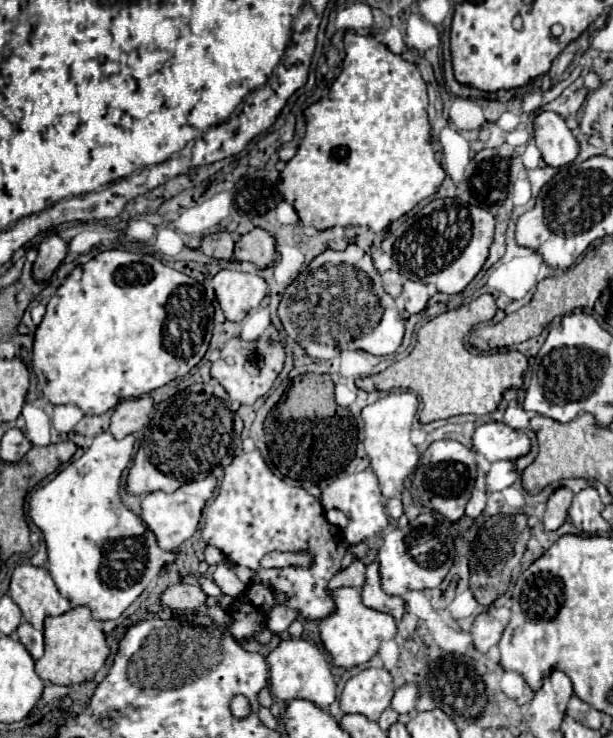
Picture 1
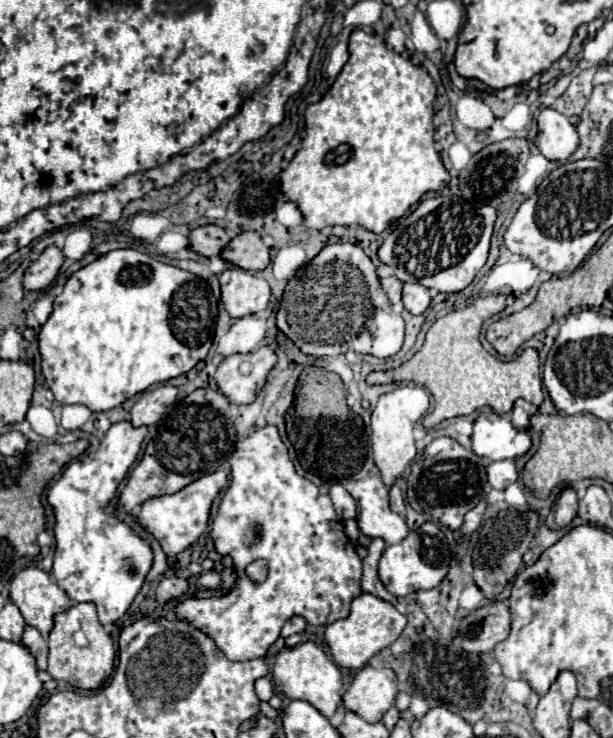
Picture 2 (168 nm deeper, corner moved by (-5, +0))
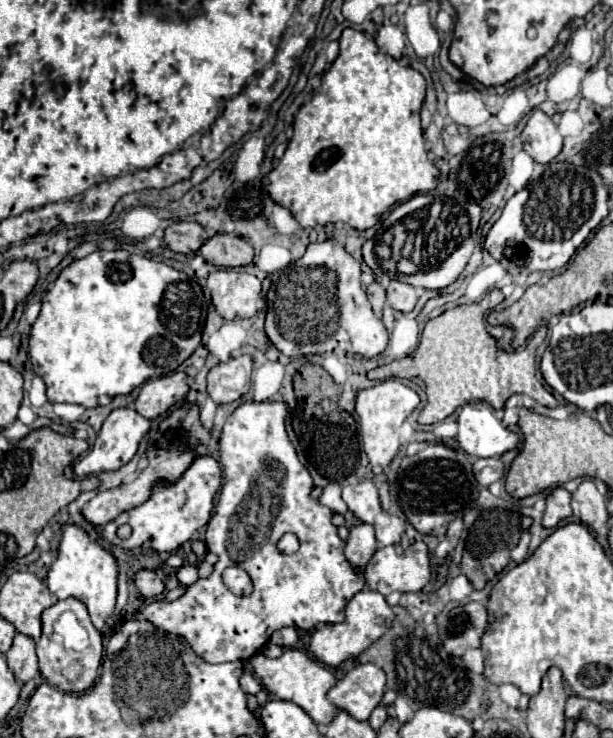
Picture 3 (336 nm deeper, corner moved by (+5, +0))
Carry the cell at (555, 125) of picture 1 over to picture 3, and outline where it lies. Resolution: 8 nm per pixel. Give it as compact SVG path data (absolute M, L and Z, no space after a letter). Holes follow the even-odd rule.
M532 110L526 128L522 132L524 150L540 164L552 162L562 150L562 136L558 126L542 110Z

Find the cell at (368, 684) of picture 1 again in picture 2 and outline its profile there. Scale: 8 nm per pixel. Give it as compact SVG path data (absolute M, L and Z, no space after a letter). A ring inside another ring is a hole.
M364 666L342 694L344 706L366 722L380 722L384 712L394 706L398 694L396 674L390 668Z

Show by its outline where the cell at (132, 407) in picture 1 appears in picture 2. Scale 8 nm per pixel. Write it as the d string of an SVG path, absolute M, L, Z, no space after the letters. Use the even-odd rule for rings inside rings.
M168 384L154 386L154 388L146 390L130 410L132 424L134 426L156 424L162 418L162 414L166 412L166 406L176 402L176 396L178 396L178 388L168 386Z

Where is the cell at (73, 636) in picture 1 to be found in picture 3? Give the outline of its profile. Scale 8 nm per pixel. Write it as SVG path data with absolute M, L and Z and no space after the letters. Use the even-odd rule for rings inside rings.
M66 598L66 600L58 600L54 606L46 608L42 612L42 636L40 640L36 642L36 654L38 654L38 662L40 662L40 672L42 676L48 680L48 684L64 690L64 692L82 692L82 690L88 690L90 686L94 686L96 678L98 678L98 668L102 664L102 658L104 655L104 648L102 644L102 636L100 632L94 628L92 620L90 620L90 614L88 614L88 608L76 600L76 598ZM66 610L72 610L80 622L82 628L86 628L88 636L90 636L90 644L88 648L84 648L82 652L76 652L76 650L68 650L64 644L62 644L62 636L54 632L54 622L60 618L62 612Z

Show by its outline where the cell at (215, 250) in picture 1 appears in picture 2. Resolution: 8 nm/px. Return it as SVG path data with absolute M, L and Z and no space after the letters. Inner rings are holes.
M214 224L194 228L190 232L188 240L190 240L190 250L194 250L196 254L202 254L202 256L218 256L220 250L230 242L224 228L214 226Z

